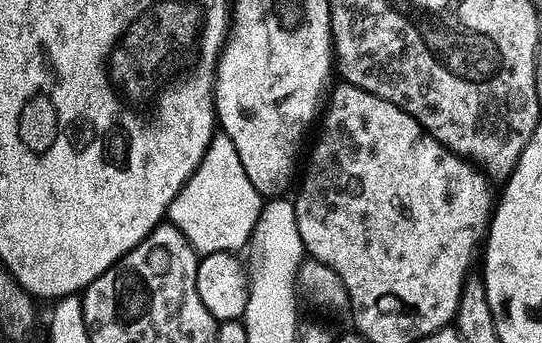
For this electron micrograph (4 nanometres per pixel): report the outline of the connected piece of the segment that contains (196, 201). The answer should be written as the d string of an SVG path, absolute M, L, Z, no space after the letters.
M213 141L202 164L168 209L167 221L183 234L197 255L240 252L252 240L262 209L260 194L250 184L238 152L223 141Z

